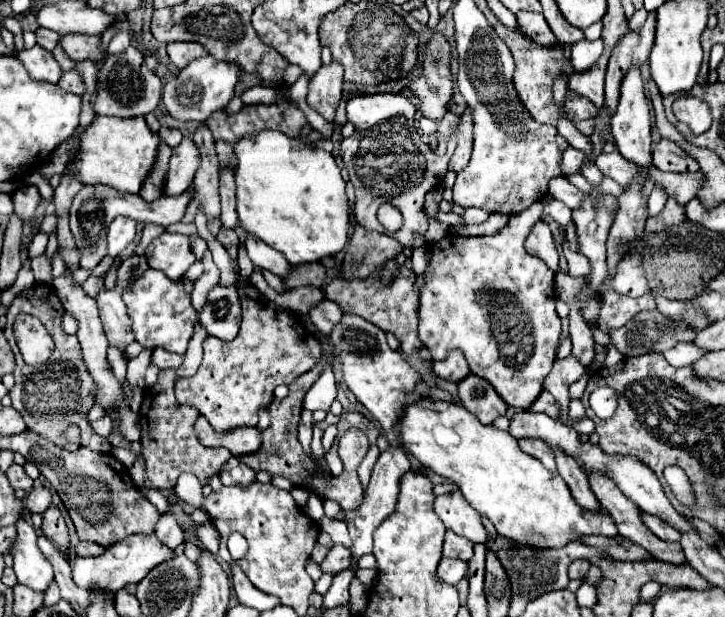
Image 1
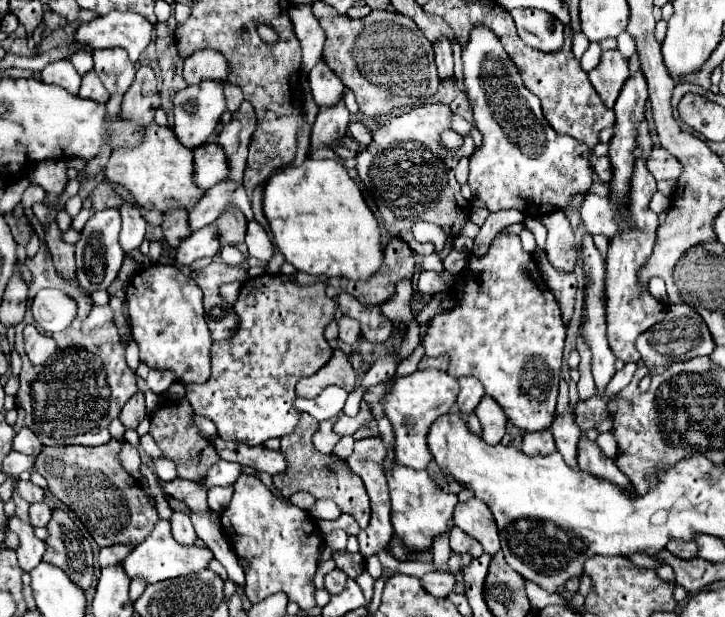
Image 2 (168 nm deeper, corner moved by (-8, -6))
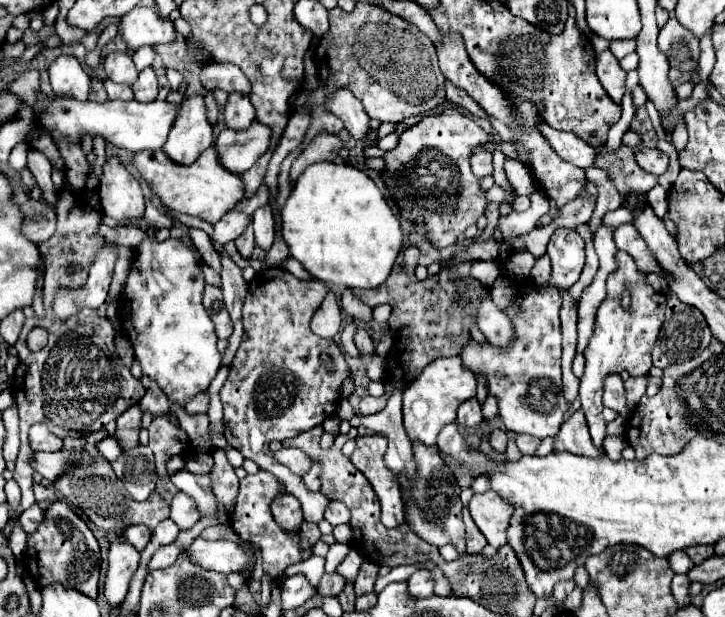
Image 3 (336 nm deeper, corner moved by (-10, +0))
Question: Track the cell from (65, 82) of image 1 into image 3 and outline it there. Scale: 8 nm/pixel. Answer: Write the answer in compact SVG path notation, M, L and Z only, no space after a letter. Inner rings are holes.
M106 80L104 82L104 88L106 88L110 100L132 100L134 98L132 88L126 86L126 84L116 84L112 80Z

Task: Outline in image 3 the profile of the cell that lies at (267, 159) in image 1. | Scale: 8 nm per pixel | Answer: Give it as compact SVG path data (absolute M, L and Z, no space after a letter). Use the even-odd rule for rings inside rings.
M318 162L306 168L306 172L298 178L292 188L284 210L284 240L290 248L292 258L304 264L304 268L320 282L346 286L346 288L376 288L380 286L398 254L402 252L402 228L400 216L388 204L382 190L374 184L374 180L360 168L350 164L334 164L334 162Z

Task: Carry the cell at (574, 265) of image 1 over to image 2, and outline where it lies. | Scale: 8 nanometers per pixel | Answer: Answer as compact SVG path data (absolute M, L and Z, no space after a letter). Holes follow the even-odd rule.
M527 217L524 223L525 226L534 234L537 246L544 249L547 239L547 229L540 219Z

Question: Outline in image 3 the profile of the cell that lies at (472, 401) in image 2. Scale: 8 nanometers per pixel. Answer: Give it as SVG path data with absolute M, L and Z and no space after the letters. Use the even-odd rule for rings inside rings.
M476 398L464 402L458 408L458 420L456 420L458 426L470 428L470 426L478 426L482 420L484 420L484 416L482 416L482 410L480 410L480 404L478 404Z

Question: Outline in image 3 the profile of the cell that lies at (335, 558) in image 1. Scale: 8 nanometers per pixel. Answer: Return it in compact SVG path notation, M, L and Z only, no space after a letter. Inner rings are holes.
M324 574L318 582L318 594L322 596L338 596L344 588L346 580L340 576L340 574Z

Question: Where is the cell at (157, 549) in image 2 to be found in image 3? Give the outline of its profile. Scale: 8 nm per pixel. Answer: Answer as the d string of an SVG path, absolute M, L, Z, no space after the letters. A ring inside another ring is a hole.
M198 538L184 552L188 552L190 560L202 568L222 574L244 574L252 564L252 558L238 544L228 540L208 542Z

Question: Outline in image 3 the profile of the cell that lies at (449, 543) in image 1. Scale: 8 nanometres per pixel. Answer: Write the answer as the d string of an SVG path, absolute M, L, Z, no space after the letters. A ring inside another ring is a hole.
M468 508L462 510L464 514L464 524L466 524L466 552L468 554L480 554L480 550L488 544L484 534L478 530L478 526L472 522Z

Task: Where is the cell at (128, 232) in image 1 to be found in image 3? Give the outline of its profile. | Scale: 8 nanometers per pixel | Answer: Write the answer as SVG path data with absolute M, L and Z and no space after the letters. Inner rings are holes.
M116 156L106 158L102 166L100 200L104 214L120 222L124 222L124 218L142 218L144 214L142 188Z

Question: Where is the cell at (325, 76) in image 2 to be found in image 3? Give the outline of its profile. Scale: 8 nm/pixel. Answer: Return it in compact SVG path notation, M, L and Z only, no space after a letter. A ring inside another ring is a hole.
M336 90L328 100L328 110L332 110L338 118L342 118L346 130L356 140L368 140L370 134L370 118L364 106L350 94L348 90Z

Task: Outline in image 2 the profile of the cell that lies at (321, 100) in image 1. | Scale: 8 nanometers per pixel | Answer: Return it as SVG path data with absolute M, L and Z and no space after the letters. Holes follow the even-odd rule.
M342 100L328 108L320 106L320 110L316 114L316 122L312 126L312 136L310 136L312 148L318 148L318 146L334 148L336 140L342 134L346 134L348 116L350 116L350 112Z

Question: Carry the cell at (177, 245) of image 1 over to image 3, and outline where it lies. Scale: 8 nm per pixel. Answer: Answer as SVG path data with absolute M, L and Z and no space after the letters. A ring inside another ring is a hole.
M232 210L220 222L214 224L214 238L212 240L220 242L220 244L236 240L240 234L244 234L244 230L248 228L250 222L252 222L252 218L248 214Z

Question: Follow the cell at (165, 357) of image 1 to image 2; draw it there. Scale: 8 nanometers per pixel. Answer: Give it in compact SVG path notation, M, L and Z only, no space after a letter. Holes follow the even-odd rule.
M152 368L148 378L146 378L148 388L156 394L164 394L172 382L174 382L174 372L164 372L164 370L158 370L158 368Z

